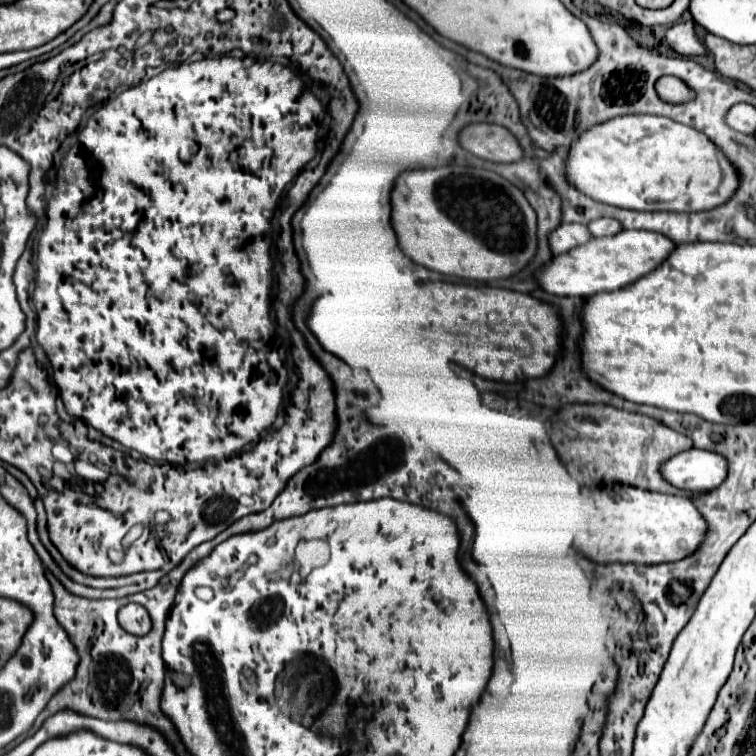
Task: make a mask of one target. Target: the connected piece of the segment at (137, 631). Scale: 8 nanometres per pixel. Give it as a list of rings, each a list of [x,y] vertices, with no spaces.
[[[128,603],[118,611],[118,623],[124,631],[132,635],[146,635],[152,627],[148,611],[136,603]]]

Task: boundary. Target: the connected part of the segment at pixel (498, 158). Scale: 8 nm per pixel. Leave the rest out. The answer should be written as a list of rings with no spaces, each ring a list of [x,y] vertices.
[[[474,123],[464,127],[460,143],[476,157],[494,163],[516,163],[524,157],[518,139],[506,127],[492,123]]]

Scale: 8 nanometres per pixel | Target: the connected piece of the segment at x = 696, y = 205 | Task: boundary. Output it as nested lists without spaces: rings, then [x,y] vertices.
[[[624,115],[592,127],[592,131],[580,135],[570,147],[566,175],[568,181],[580,187],[588,197],[636,211],[710,211],[732,199],[740,187],[738,169],[704,133],[656,115]]]

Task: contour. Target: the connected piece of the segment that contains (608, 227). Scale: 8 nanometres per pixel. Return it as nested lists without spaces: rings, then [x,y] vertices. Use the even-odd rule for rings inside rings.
[[[602,217],[602,219],[592,221],[588,225],[588,229],[594,237],[610,237],[610,235],[616,235],[622,231],[622,223],[616,219],[610,219],[610,217]]]

